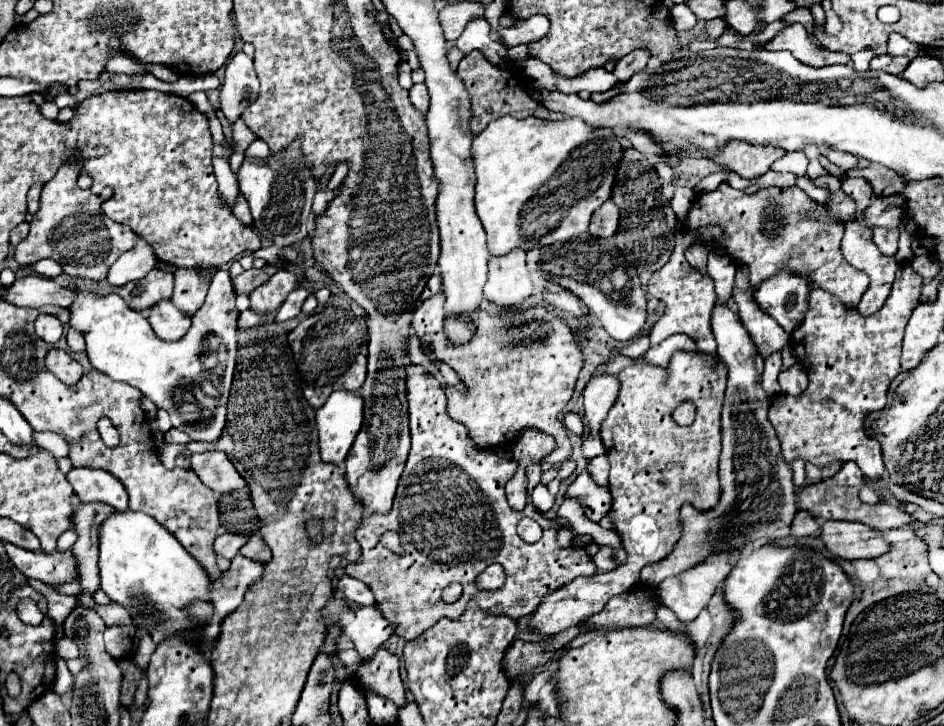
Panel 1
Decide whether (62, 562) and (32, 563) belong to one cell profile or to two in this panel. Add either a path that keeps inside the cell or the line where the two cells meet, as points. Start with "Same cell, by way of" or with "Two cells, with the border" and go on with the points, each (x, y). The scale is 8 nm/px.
Same cell, by way of (53, 578)

